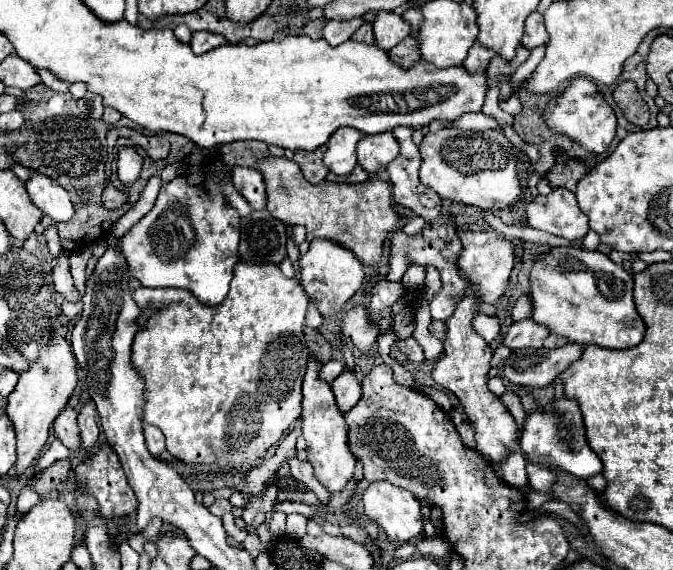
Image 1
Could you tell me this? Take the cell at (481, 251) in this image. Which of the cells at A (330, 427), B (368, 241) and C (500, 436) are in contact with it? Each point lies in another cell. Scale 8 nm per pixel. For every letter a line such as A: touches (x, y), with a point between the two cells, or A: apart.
A: apart
B: apart
C: touches (476, 288)

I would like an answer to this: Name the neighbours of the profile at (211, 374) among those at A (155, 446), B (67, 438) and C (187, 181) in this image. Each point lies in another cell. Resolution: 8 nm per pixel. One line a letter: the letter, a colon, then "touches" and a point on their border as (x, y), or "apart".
A: touches (159, 429)
B: apart
C: touches (194, 293)

